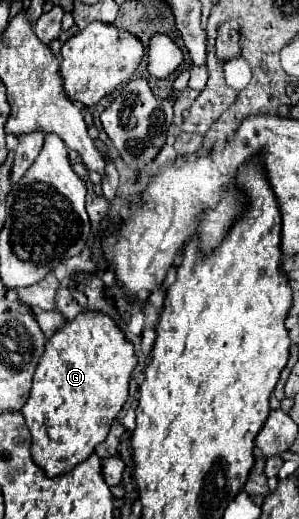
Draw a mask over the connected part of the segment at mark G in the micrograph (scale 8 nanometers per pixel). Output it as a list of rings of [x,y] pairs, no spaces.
[[[83,311],[73,321],[63,323],[61,329],[45,343],[45,353],[33,375],[33,389],[23,405],[21,413],[31,431],[31,451],[39,467],[49,475],[61,475],[71,471],[77,463],[85,461],[95,445],[105,441],[109,435],[111,423],[127,401],[127,389],[131,373],[137,365],[137,355],[133,343],[125,339],[125,333],[119,325],[101,311]]]

